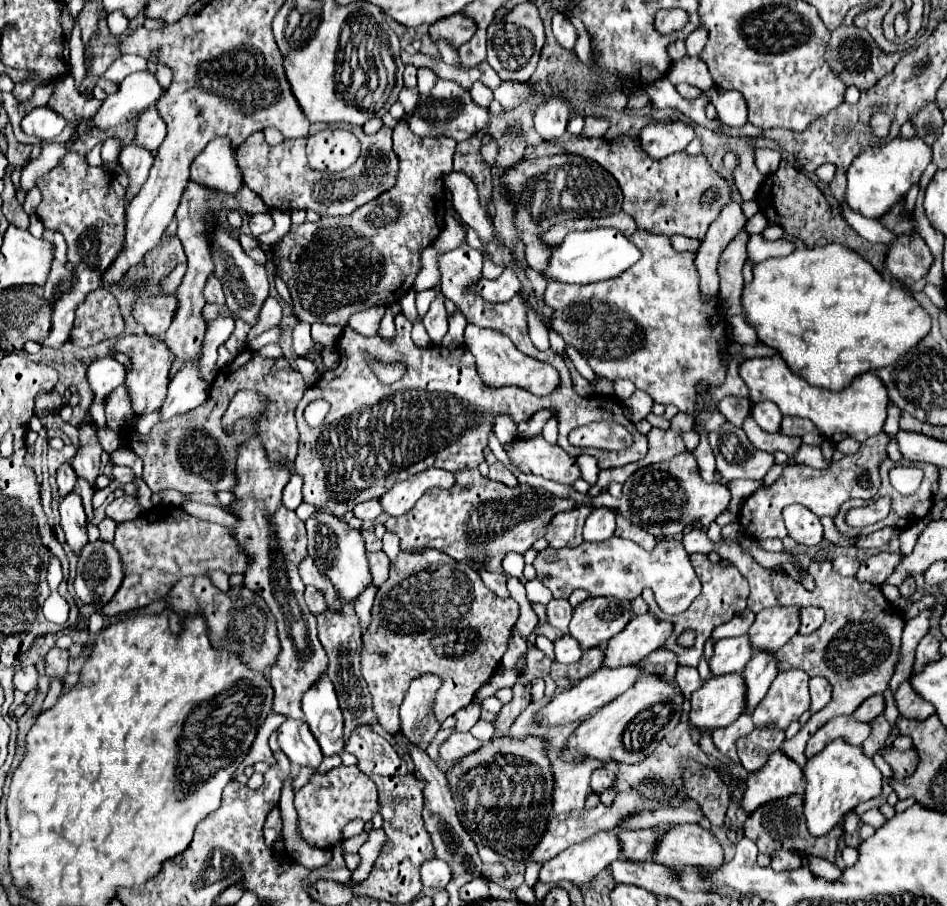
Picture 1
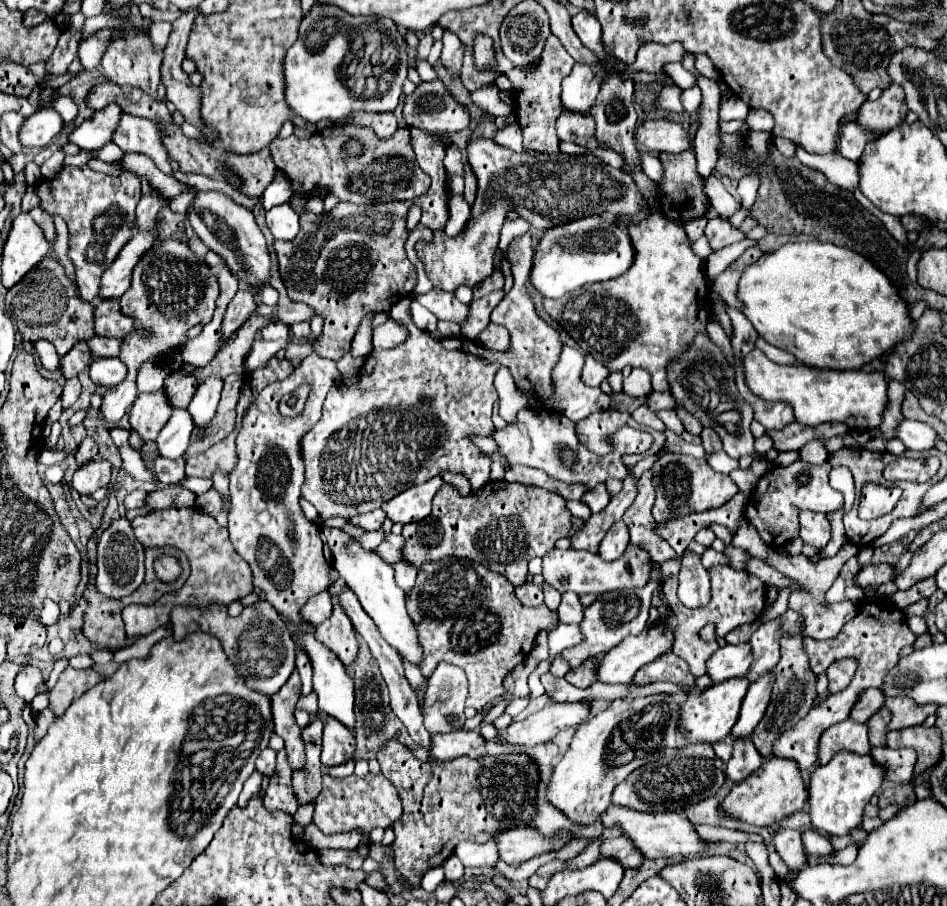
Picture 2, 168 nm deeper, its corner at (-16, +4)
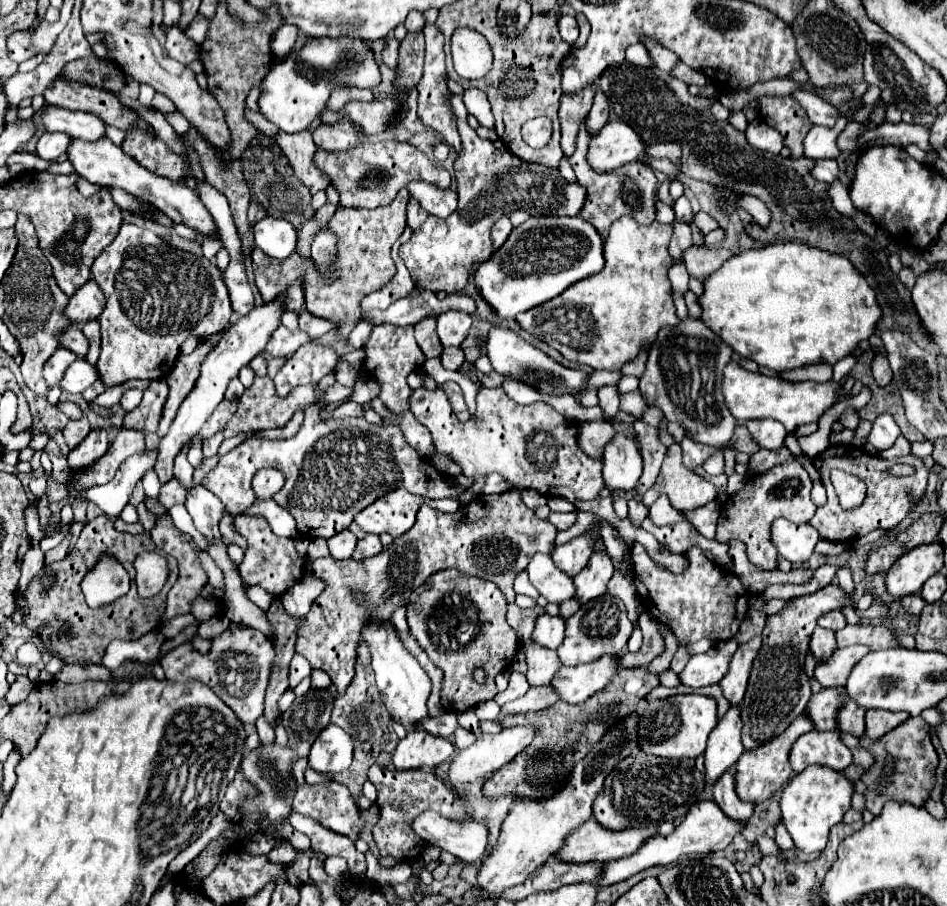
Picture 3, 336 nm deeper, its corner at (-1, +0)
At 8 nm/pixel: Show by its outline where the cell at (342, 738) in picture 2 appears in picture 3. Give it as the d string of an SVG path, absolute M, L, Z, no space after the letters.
M329 723L311 745L309 767L319 773L341 773L353 761L353 739L337 725Z

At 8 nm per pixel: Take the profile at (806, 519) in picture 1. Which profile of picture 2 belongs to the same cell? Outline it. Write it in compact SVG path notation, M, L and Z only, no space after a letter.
M800 511L800 539L806 545L816 549L824 549L830 541L830 523L824 513L814 511Z

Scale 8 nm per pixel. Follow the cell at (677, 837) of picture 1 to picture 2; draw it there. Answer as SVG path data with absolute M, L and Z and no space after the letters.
M610 805L610 809L604 813L602 817L604 827L618 827L622 831L624 837L628 837L634 847L646 857L646 859L658 859L658 857L674 857L674 855L698 855L700 851L704 851L706 843L698 837L698 833L694 831L694 825L680 817L678 813L638 813L638 811L630 811L626 807L618 807L618 805Z

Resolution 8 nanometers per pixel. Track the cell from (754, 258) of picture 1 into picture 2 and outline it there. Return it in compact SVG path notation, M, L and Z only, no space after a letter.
M712 219L708 221L706 225L706 237L710 241L710 247L714 251L730 245L730 243L736 243L736 241L742 241L744 239L744 233L740 233L736 227L732 227L728 221L722 221L722 219Z

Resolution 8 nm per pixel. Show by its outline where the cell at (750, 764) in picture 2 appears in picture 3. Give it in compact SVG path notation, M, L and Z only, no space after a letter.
M735 767L725 771L719 781L713 785L713 797L717 805L723 809L725 815L729 815L735 821L749 821L755 811L755 803L743 801L735 791Z

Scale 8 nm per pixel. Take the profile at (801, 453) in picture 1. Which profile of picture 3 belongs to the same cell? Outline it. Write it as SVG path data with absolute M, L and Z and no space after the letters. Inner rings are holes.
M831 445L827 451L823 451L823 455L817 455L815 457L815 467L819 469L819 473L823 475L823 485L827 489L827 503L815 511L813 519L809 521L819 533L823 539L827 541L833 541L833 543L853 543L857 541L859 537L867 535L869 531L873 529L891 529L895 525L899 525L905 517L907 517L907 511L909 511L909 499L913 495L921 495L925 485L927 485L927 477L929 477L929 469L925 469L923 461L913 457L913 465L917 467L917 473L913 477L889 477L887 475L887 467L889 465L895 465L903 459L881 459L881 457L873 457L869 455L867 451L863 449L857 449L855 445ZM833 469L843 469L845 473L851 473L851 475L857 475L865 485L867 485L867 499L865 499L865 505L861 505L861 509L849 513L849 511L843 511L841 505L839 505L839 499L833 491L833 483L829 479L829 473Z

